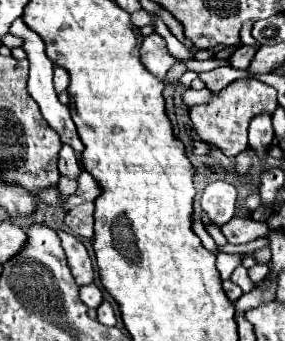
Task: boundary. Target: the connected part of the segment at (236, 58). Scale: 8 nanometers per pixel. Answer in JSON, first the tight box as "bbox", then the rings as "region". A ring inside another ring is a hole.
{"bbox":[229,45,260,70],"region":[[[243,45],[230,57],[229,61],[231,67],[240,70],[246,69],[259,48],[260,45],[257,46]]]}

